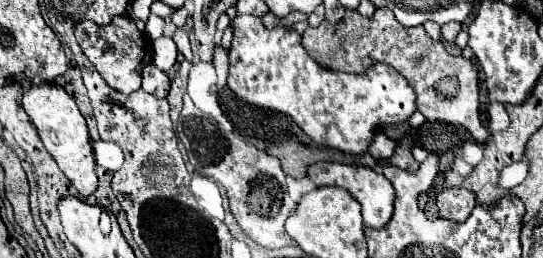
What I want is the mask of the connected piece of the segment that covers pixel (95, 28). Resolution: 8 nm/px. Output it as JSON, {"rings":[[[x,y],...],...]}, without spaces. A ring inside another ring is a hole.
{"rings":[[[116,17],[110,25],[92,25],[92,21],[76,23],[76,39],[84,51],[84,55],[94,63],[104,81],[120,91],[132,93],[142,85],[142,69],[152,63],[152,45],[146,33],[140,33],[132,19]]]}

